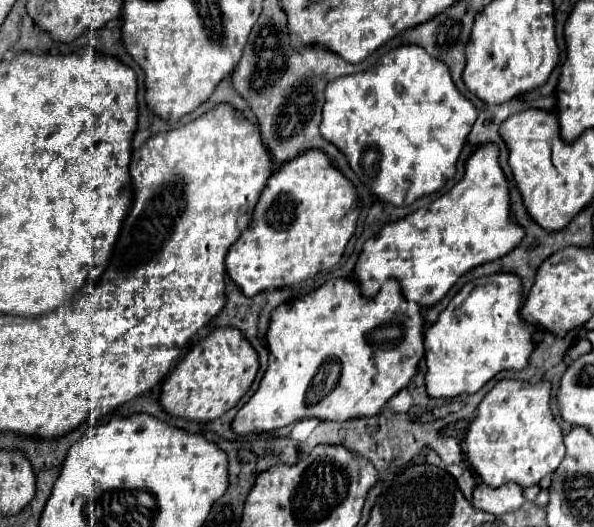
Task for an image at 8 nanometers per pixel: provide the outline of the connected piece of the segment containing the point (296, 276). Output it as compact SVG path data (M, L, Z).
M310 149L308 153L300 153L300 157L284 163L268 181L260 201L254 209L254 217L250 227L242 233L242 237L232 245L226 255L228 275L236 281L246 297L254 297L260 291L298 285L306 279L312 279L318 271L334 267L352 239L356 231L356 221L360 217L362 203L356 193L356 185L348 181L334 165L328 161L328 155L320 149Z

